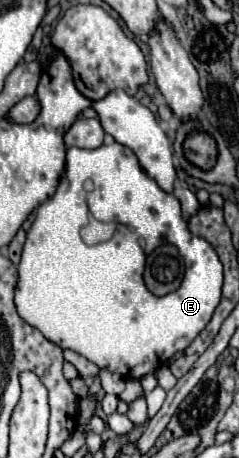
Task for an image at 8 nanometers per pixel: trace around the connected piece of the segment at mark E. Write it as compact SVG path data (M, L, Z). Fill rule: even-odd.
M120 143L100 145L96 149L70 147L66 151L66 171L64 183L58 185L54 197L44 201L36 209L36 219L28 231L22 261L18 265L18 285L16 285L16 307L18 315L38 329L48 341L62 349L76 351L100 369L108 369L124 379L142 379L144 375L156 371L160 365L168 363L172 357L182 353L196 335L208 325L222 291L222 265L216 251L208 241L196 237L188 231L186 221L180 215L180 203L174 195L164 193L156 181L152 181L140 167L132 149ZM88 213L100 221L114 221L126 227L118 227L114 237L98 243L86 245L80 239L80 229L86 225ZM156 245L176 245L184 257L186 273L182 285L164 295L150 297L144 285L144 252L150 254Z

